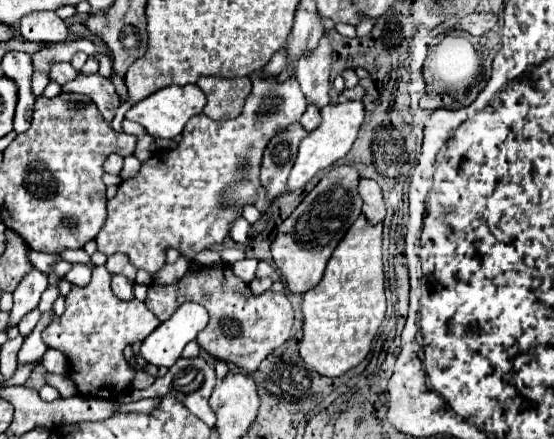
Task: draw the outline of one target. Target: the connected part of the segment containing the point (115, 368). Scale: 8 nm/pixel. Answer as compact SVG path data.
M95 266L93 268L93 278L91 282L81 288L81 286L71 286L71 292L65 296L65 312L63 316L57 316L57 314L51 314L51 322L49 326L41 332L43 336L43 342L49 346L49 348L55 348L55 350L61 350L69 362L69 378L75 382L77 386L77 392L81 396L93 396L97 398L116 398L124 390L128 389L135 378L135 368L125 360L125 346L129 342L137 342L137 340L143 340L147 338L159 324L161 320L151 312L147 310L147 306L139 300L119 300L113 292L111 292L111 274L103 268L103 266Z

